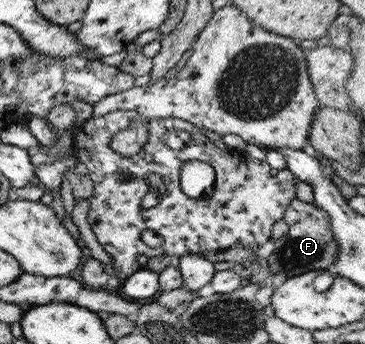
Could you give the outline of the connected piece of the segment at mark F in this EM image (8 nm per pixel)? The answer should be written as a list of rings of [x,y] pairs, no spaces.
[[[311,215],[301,216],[298,221],[289,225],[284,235],[274,241],[274,246],[275,249],[267,257],[268,269],[274,274],[285,274],[285,278],[309,271],[325,270],[335,262],[338,252],[330,222]]]

